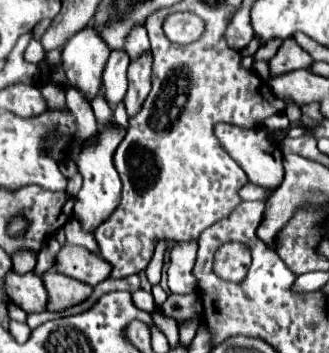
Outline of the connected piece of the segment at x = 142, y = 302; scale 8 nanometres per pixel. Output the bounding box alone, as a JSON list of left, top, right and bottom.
[132,290,154,310]

